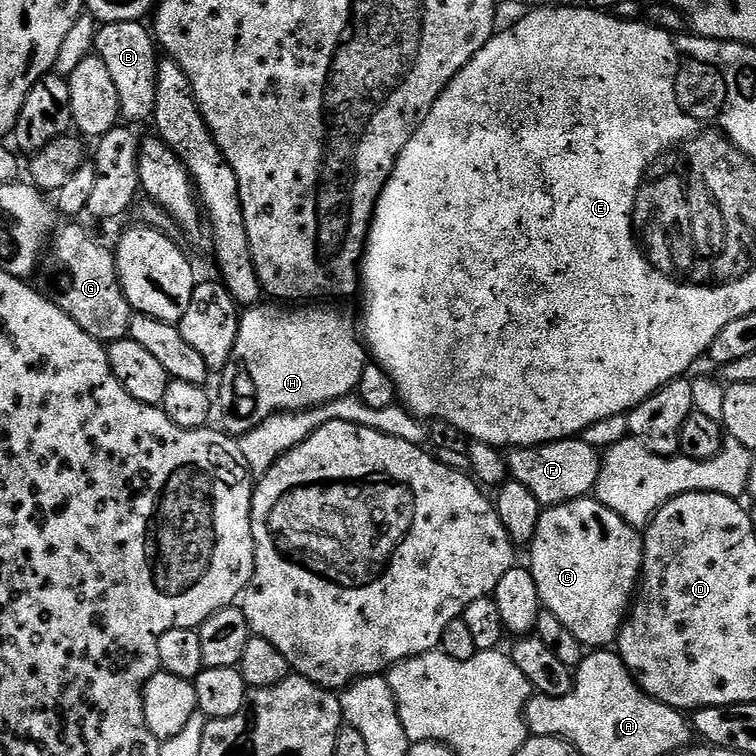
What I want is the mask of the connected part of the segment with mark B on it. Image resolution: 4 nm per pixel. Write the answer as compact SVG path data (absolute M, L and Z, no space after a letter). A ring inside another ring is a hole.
M110 22L100 24L96 30L95 55L106 62L106 70L118 90L121 117L129 125L137 126L145 120L151 121L156 101L156 66L158 63L158 45L153 33L144 29L143 23L127 24Z

